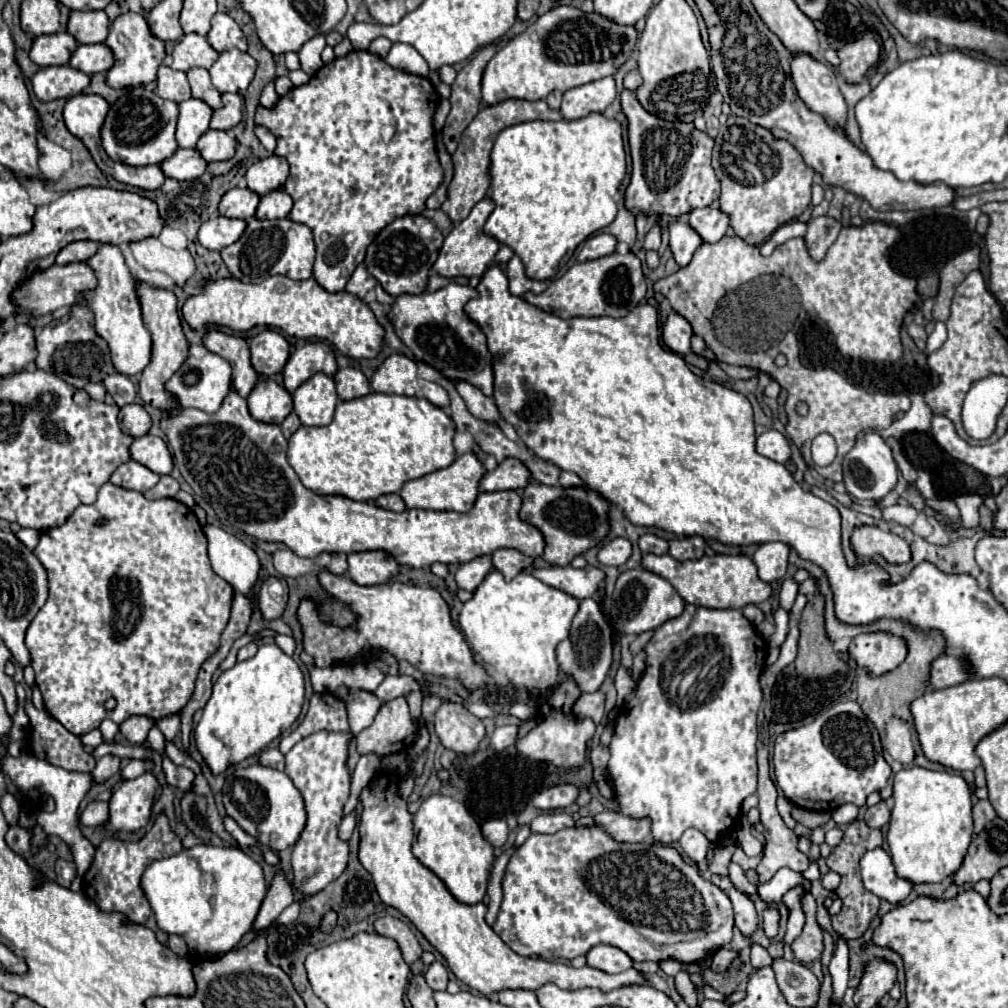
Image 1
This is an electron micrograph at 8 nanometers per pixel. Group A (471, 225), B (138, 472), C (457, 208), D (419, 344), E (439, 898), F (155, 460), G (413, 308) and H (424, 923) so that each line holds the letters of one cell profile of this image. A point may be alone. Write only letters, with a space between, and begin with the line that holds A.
A
B
C
D G
E H
F

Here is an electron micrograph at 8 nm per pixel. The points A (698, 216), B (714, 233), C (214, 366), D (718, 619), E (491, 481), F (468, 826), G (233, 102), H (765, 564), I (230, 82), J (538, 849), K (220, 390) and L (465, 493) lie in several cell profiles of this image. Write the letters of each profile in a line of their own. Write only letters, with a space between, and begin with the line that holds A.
A B
C K
D
E
F
G
H
I
J
L

